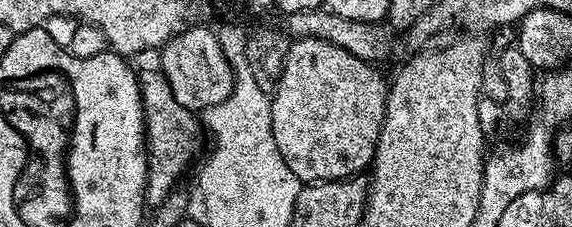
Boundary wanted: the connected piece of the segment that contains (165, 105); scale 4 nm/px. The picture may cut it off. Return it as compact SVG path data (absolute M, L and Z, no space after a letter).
M140 68L139 82L141 107L145 111L145 150L149 156L145 202L156 209L188 169L189 155L196 153L197 138L201 131L203 135L203 123L194 112L175 101L171 85L159 69Z

